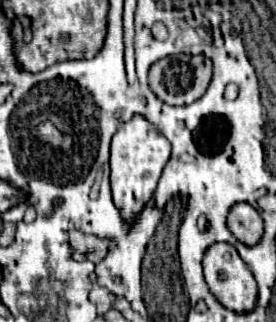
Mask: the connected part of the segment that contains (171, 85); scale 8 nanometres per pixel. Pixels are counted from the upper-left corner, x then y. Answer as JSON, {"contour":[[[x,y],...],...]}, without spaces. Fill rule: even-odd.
{"contour":[[[171,55],[151,65],[149,87],[167,105],[189,105],[209,87],[213,63],[205,55]]]}

